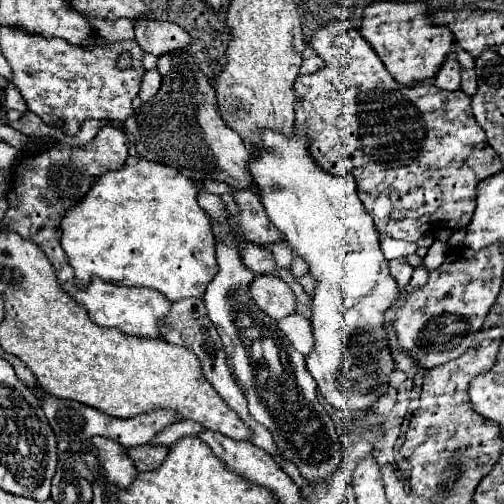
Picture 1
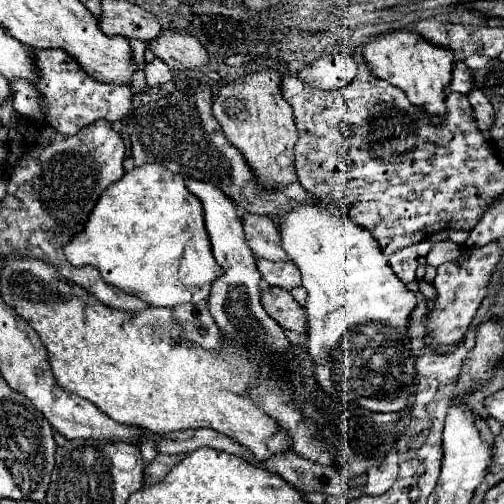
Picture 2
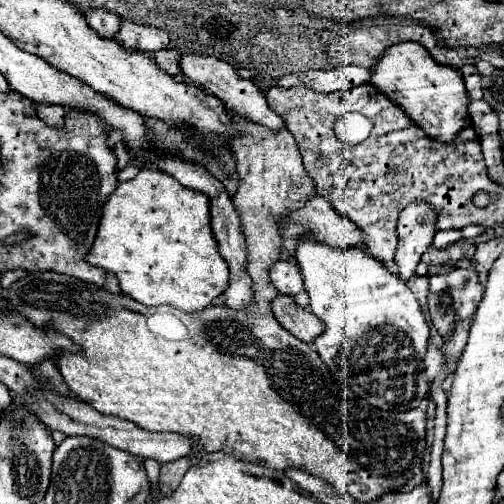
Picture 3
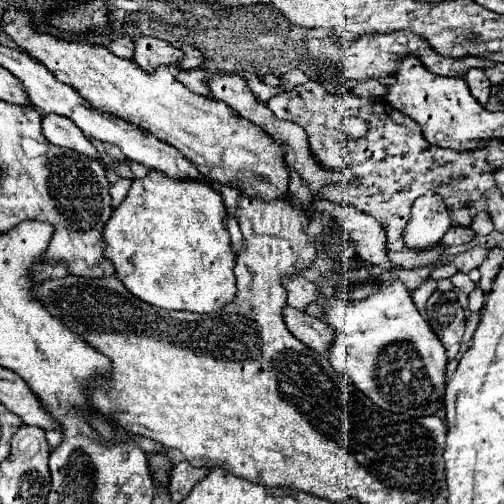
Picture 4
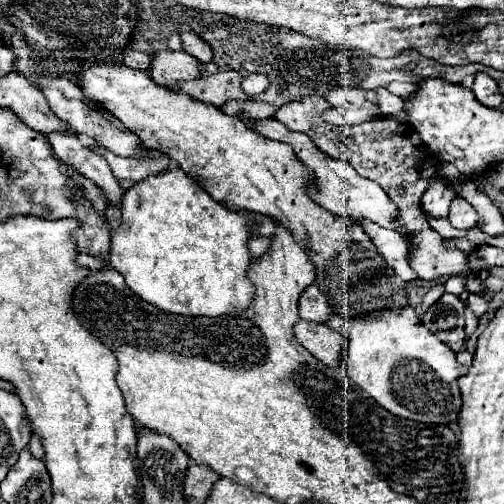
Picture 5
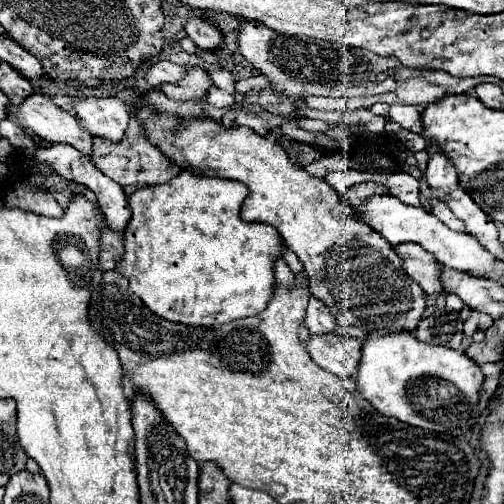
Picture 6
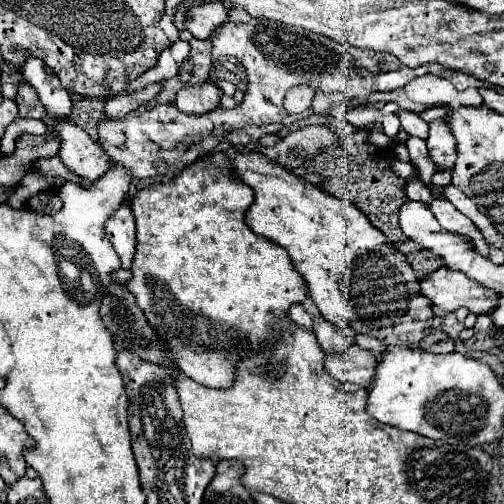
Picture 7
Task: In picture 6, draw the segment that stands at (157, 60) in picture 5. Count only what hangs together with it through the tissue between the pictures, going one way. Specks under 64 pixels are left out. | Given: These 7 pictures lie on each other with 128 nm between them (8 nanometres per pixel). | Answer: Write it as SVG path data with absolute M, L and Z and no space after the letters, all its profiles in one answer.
M192 66L186 70L184 78L180 78L174 84L162 84L160 90L174 100L192 100L192 98L204 98L210 86L212 80L208 72L202 66Z

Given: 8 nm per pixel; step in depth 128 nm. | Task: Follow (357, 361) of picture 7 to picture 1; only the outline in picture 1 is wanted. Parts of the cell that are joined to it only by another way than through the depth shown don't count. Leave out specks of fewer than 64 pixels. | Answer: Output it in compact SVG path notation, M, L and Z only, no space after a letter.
M256 274L248 286L248 294L254 304L274 320L290 316L296 306L288 284L274 274Z

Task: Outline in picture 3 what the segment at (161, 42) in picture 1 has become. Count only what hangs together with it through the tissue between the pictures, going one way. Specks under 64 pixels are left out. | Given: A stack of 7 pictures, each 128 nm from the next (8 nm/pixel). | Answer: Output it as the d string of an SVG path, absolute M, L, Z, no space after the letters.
M180 52L178 64L180 64L182 74L184 74L188 80L192 80L192 82L204 86L206 90L210 90L210 92L212 92L214 96L218 96L230 110L240 112L240 114L246 116L248 120L254 120L254 122L258 122L258 124L262 124L262 126L268 126L268 128L272 128L272 130L278 130L278 128L284 126L284 120L282 120L274 110L270 110L270 106L266 104L266 96L264 96L250 80L238 78L238 76L236 76L236 70L234 70L230 64L226 64L226 62L222 62L222 60L214 58L214 56L200 56L200 54L190 54L190 52Z

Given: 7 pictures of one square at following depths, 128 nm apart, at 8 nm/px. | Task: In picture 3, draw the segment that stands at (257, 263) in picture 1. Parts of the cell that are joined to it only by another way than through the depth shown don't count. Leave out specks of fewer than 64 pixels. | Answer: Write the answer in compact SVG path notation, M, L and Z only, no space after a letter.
M278 260L272 268L270 268L270 282L274 284L274 288L280 292L280 294L288 294L288 296L294 296L298 292L304 290L304 284L302 284L302 276L300 276L300 268L294 264L294 262L284 262L284 260Z

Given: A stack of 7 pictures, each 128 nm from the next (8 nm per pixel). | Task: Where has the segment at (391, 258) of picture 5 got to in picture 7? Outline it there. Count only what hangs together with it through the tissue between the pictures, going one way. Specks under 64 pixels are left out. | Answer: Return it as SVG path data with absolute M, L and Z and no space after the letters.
M438 268L420 280L422 294L442 312L454 312L464 306L474 314L486 314L496 306L498 294L476 284L462 272Z

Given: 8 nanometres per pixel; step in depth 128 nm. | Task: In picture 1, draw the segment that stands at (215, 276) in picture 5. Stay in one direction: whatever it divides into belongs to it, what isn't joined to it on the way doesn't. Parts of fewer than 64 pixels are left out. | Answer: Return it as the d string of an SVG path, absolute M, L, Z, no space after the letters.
M138 160L138 164L134 164L134 166L122 166L118 172L106 172L104 176L100 176L100 180L96 180L96 184L88 190L88 196L84 196L84 200L80 204L76 204L76 208L72 208L72 212L66 212L64 220L60 220L60 232L62 232L60 240L62 240L62 248L66 252L68 264L74 268L74 284L78 288L88 288L92 276L98 276L104 282L112 282L112 284L146 286L146 288L160 290L172 302L182 300L182 298L190 298L190 296L202 298L208 282L218 272L218 264L216 264L216 238L214 238L212 230L208 230L208 214L198 206L196 196L198 196L198 190L196 190L192 180L188 180L186 176L176 172L176 168L168 168L168 166L158 164L158 162Z

